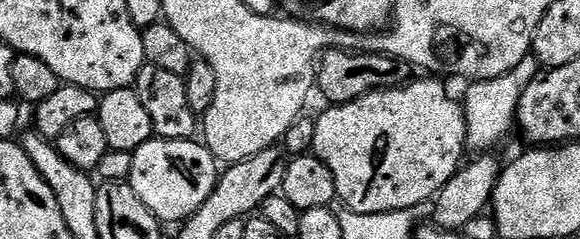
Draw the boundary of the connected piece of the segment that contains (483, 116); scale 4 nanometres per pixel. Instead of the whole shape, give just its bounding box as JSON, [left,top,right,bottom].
[463,56,541,153]

